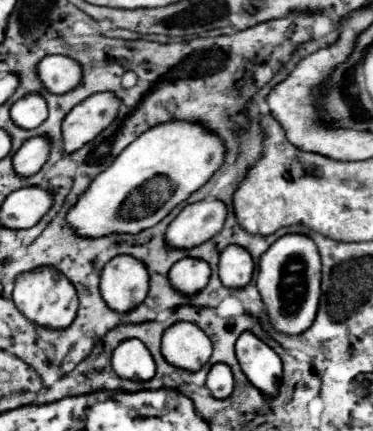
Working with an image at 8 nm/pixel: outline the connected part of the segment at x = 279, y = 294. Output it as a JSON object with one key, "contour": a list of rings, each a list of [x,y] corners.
{"contour":[[[289,233],[279,237],[261,255],[257,289],[263,297],[269,319],[277,331],[299,335],[307,327],[311,327],[321,295],[321,255],[313,239],[301,233]]]}

